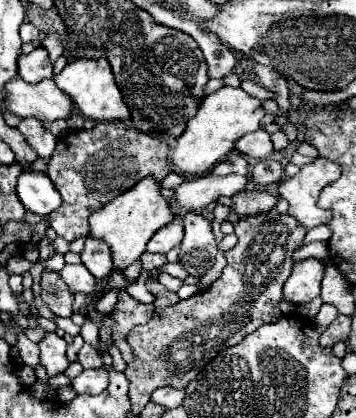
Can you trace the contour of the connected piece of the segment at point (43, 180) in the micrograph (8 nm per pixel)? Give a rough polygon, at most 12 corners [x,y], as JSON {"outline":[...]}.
{"outline":[[23,172],[17,194],[39,216],[59,208],[61,196],[43,172]]}

